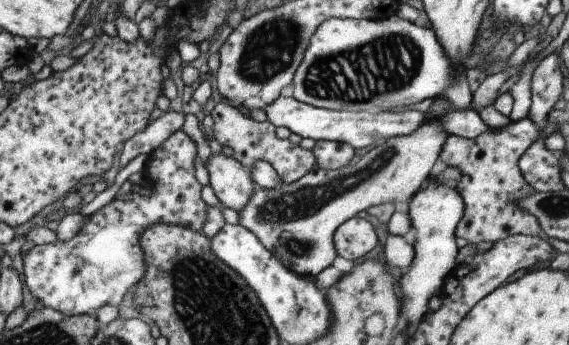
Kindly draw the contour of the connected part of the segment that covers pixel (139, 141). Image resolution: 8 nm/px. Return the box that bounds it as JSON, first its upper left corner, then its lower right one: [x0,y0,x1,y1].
[120,109,184,167]

